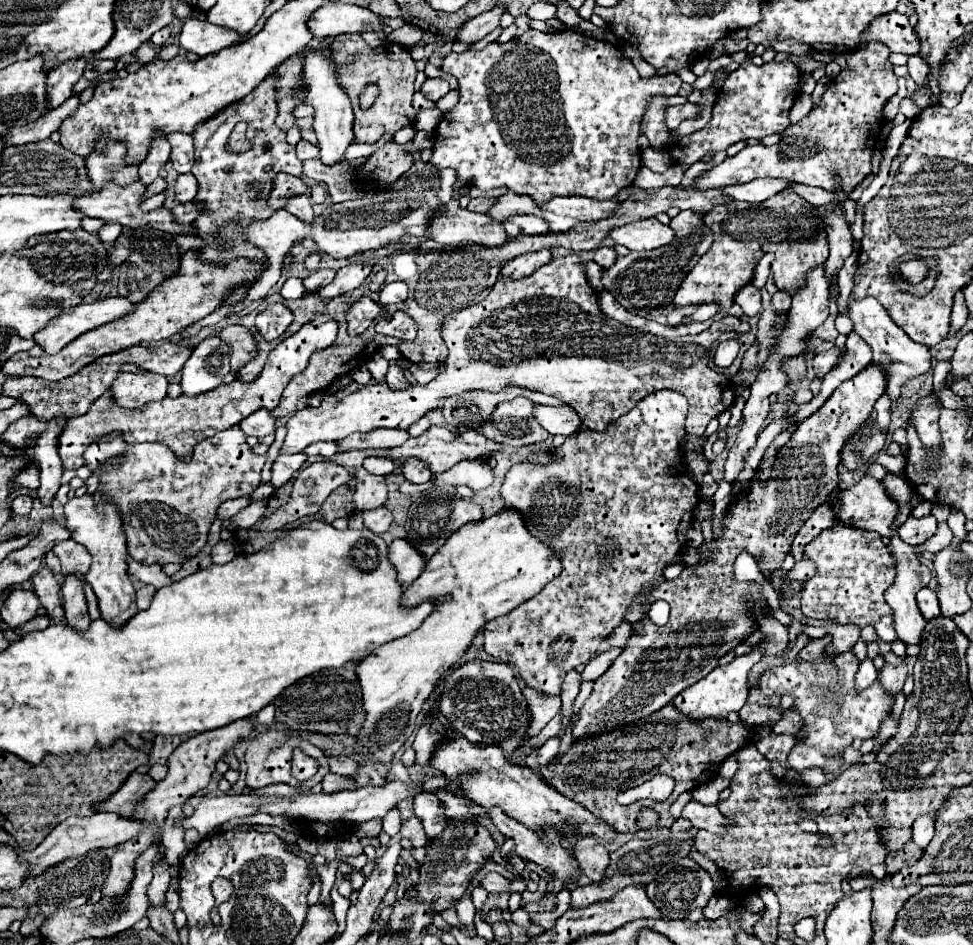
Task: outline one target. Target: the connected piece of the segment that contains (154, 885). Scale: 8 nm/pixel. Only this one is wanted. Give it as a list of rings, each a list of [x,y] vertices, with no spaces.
[[[165,859],[155,865],[153,881],[151,881],[151,885],[147,887],[147,899],[149,899],[149,905],[151,905],[151,907],[165,905],[165,893],[167,893],[169,883],[171,883],[171,875],[169,875],[167,867],[169,867],[169,865],[167,865]]]

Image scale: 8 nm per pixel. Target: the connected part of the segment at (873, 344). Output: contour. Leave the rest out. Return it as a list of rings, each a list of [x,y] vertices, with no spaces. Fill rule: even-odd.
[[[865,297],[865,299],[849,299],[849,319],[853,321],[853,331],[873,349],[873,363],[877,363],[881,369],[885,369],[887,389],[885,395],[891,399],[891,413],[897,409],[897,399],[901,395],[901,385],[917,375],[923,375],[931,369],[931,355],[929,349],[921,343],[915,343],[909,339],[901,327],[893,323],[893,319],[887,315],[887,311],[877,303],[877,299]]]

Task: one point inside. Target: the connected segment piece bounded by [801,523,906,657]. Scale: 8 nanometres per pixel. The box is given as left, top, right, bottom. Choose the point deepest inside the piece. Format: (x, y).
(854, 568)

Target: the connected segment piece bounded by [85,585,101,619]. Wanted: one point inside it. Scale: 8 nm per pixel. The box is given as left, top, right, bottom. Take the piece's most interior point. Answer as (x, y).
(91, 599)

